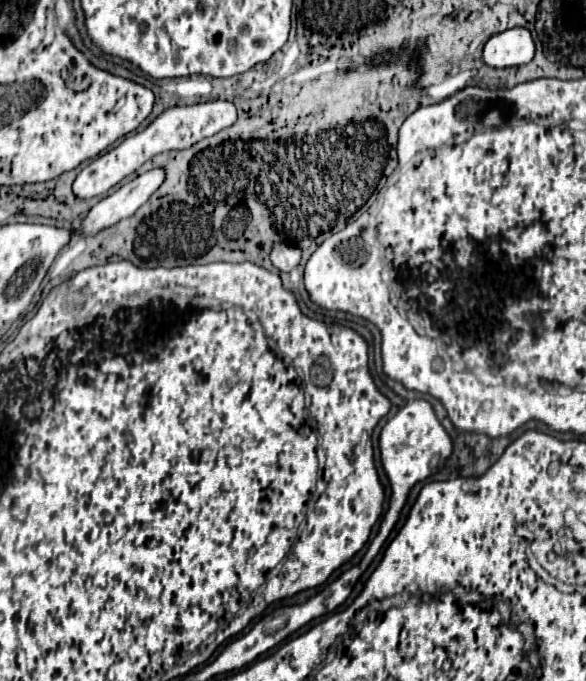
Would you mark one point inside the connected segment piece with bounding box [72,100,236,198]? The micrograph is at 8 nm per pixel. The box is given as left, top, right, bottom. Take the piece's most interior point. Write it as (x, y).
(179, 127)

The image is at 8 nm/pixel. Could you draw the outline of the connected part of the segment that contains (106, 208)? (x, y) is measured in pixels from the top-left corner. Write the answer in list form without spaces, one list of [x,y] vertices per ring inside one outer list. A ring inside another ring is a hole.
[[[152,168],[140,176],[136,176],[132,182],[118,188],[108,198],[100,200],[88,216],[80,224],[80,232],[84,234],[96,234],[102,228],[108,228],[122,218],[132,216],[164,182],[166,172],[164,168]]]

